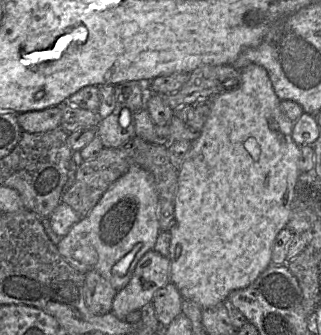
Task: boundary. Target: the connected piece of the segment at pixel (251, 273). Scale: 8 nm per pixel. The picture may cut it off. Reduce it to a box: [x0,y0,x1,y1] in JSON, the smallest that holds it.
[169,64,300,309]

